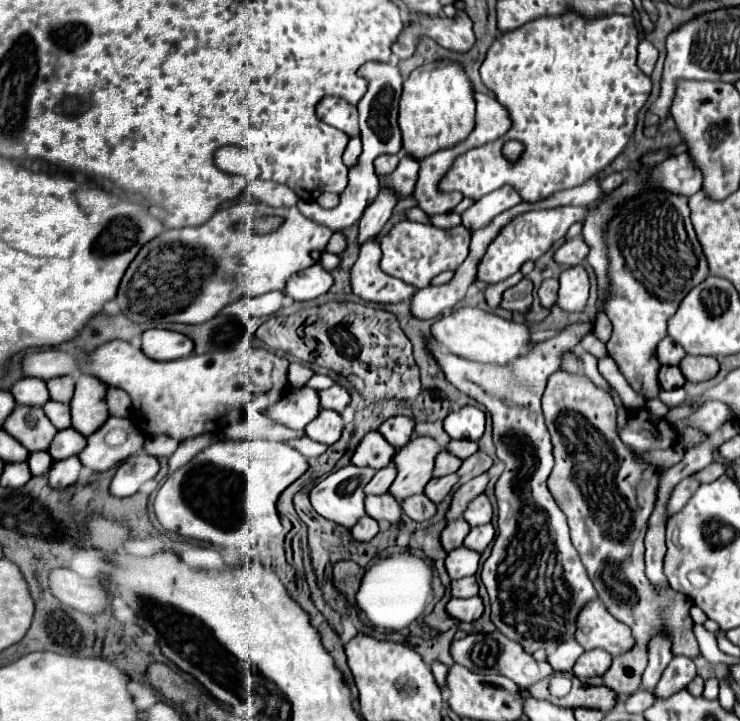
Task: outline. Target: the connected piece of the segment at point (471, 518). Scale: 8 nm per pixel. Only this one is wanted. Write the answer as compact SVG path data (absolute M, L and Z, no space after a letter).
M478 495L476 499L472 499L462 517L468 521L470 527L490 523L492 521L492 505L486 499L486 495Z

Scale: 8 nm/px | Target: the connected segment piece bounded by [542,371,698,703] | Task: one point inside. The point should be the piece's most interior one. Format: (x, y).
(607, 491)

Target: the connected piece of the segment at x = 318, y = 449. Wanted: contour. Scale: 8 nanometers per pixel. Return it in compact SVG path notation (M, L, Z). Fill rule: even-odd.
M304 437L304 439L296 439L296 441L288 441L288 445L292 445L294 449L298 449L304 457L320 457L328 447L326 445L322 445L322 443L316 443L316 441L312 441L312 439L308 439L308 437Z

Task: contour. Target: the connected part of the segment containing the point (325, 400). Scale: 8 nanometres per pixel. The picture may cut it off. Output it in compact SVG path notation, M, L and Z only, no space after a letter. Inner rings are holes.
M334 385L330 389L322 391L322 407L334 409L334 411L344 411L350 403L350 391L342 385Z

